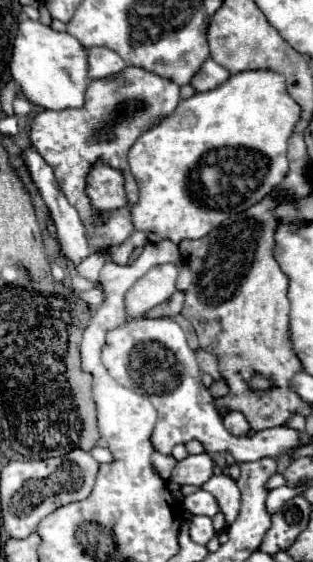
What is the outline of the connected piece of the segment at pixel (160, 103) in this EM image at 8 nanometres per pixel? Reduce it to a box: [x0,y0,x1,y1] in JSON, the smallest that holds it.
[30,67,180,251]

